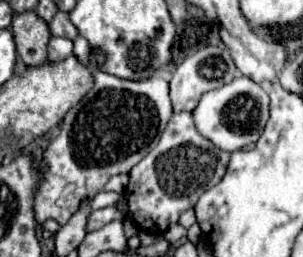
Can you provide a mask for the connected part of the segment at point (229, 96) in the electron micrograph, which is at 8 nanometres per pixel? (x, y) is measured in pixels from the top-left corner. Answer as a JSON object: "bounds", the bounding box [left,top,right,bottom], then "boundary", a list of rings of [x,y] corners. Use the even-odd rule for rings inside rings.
{"bounds":[192,76,270,152],"boundary":[[[236,76],[232,82],[214,88],[212,92],[204,92],[192,114],[196,128],[204,138],[212,140],[220,150],[234,152],[260,138],[268,120],[268,102],[270,98],[260,84],[246,76]]]}

